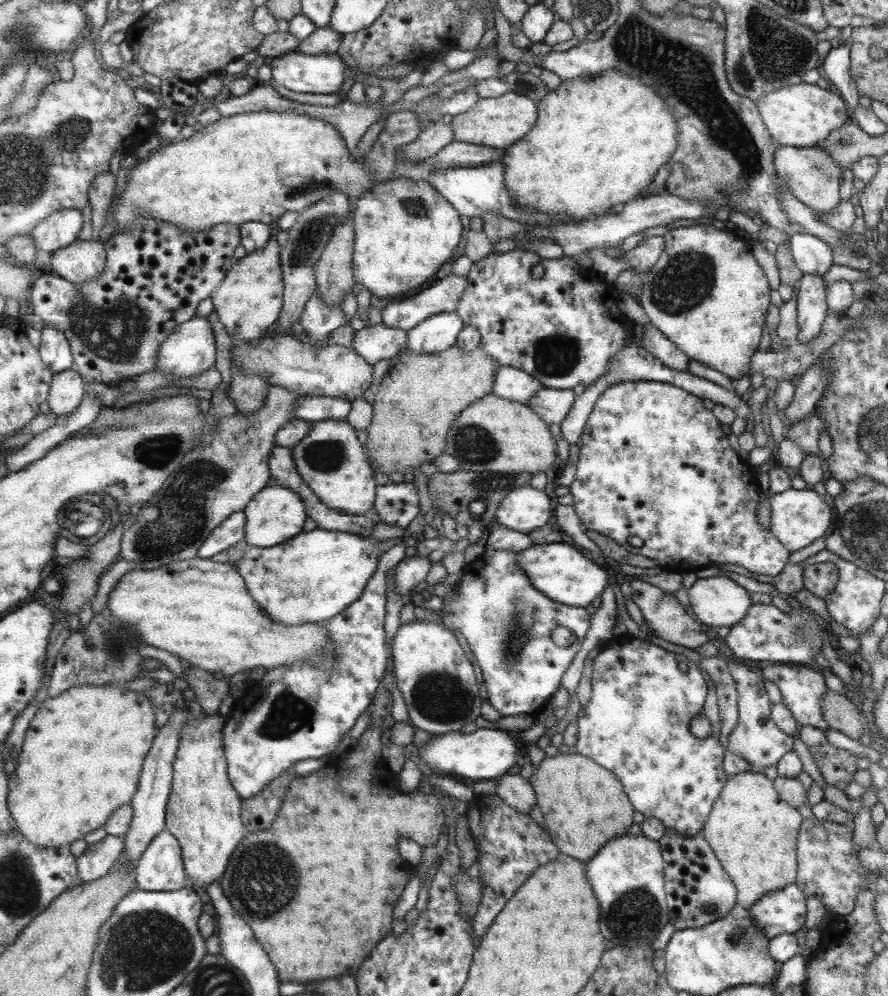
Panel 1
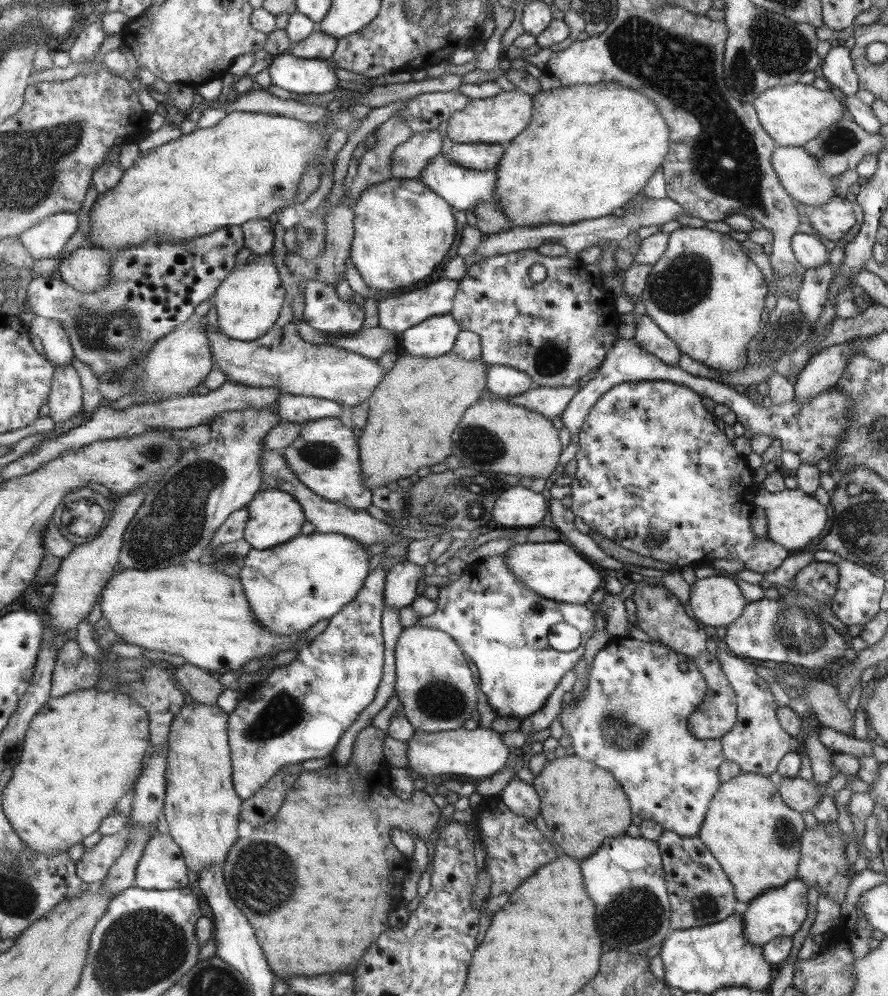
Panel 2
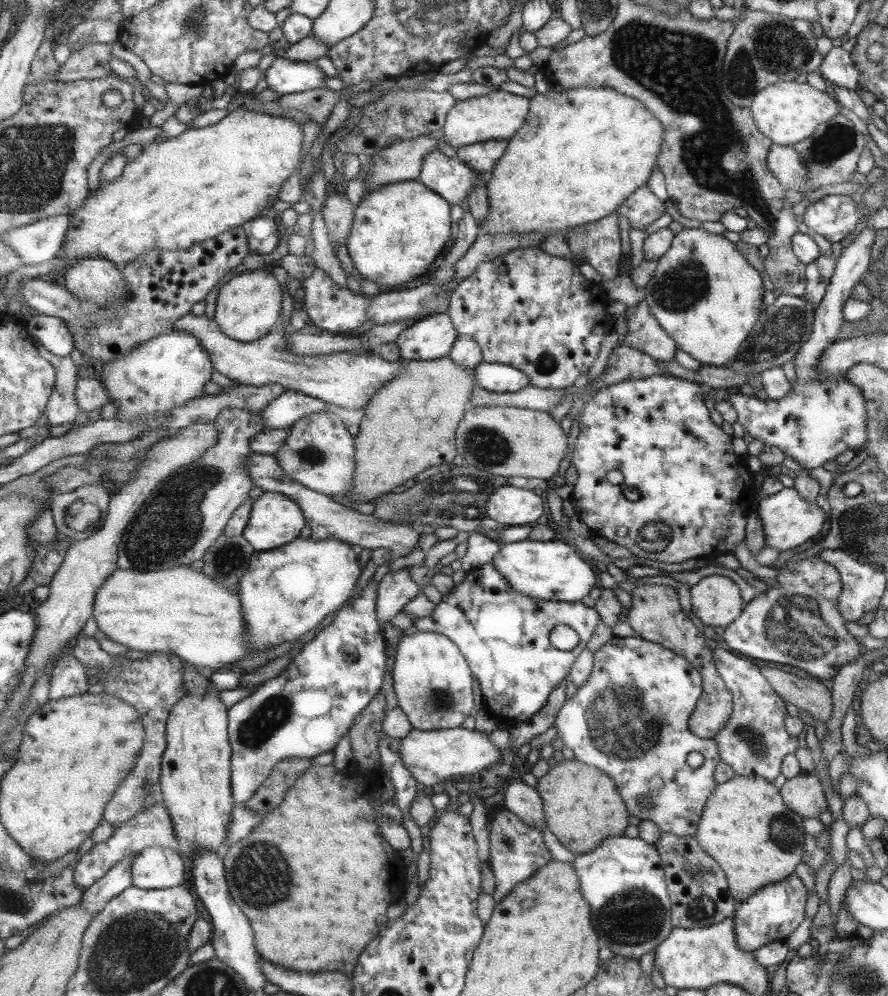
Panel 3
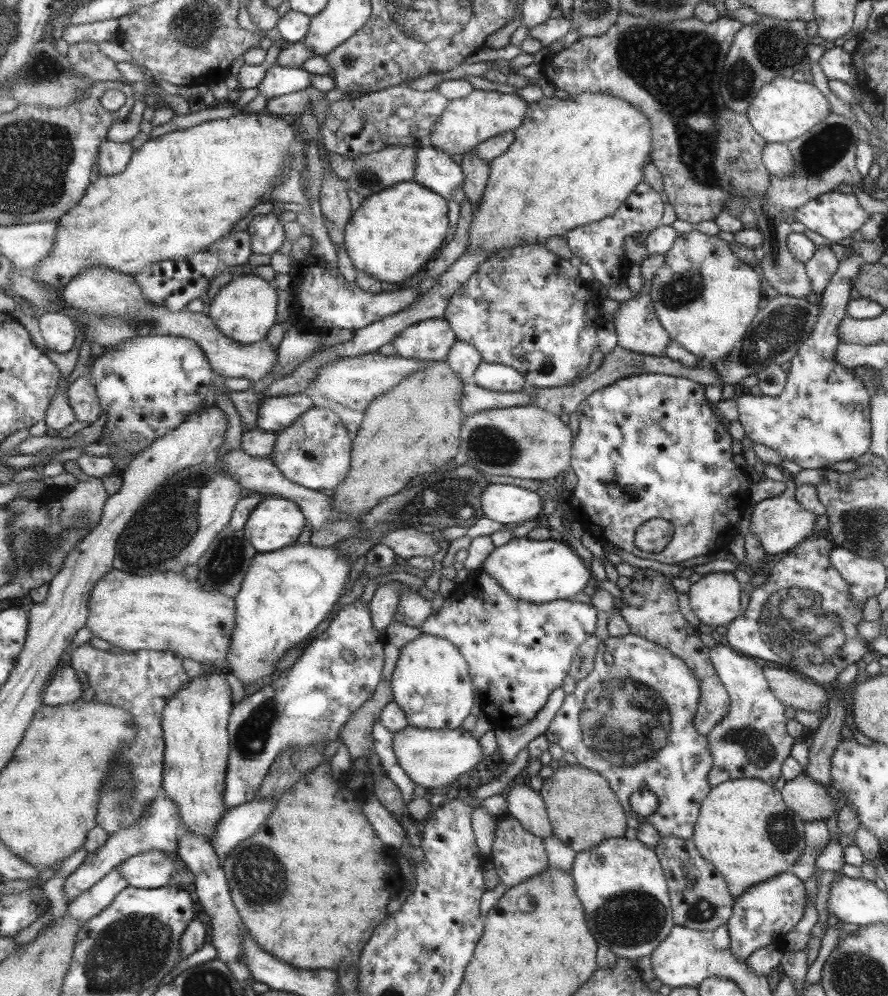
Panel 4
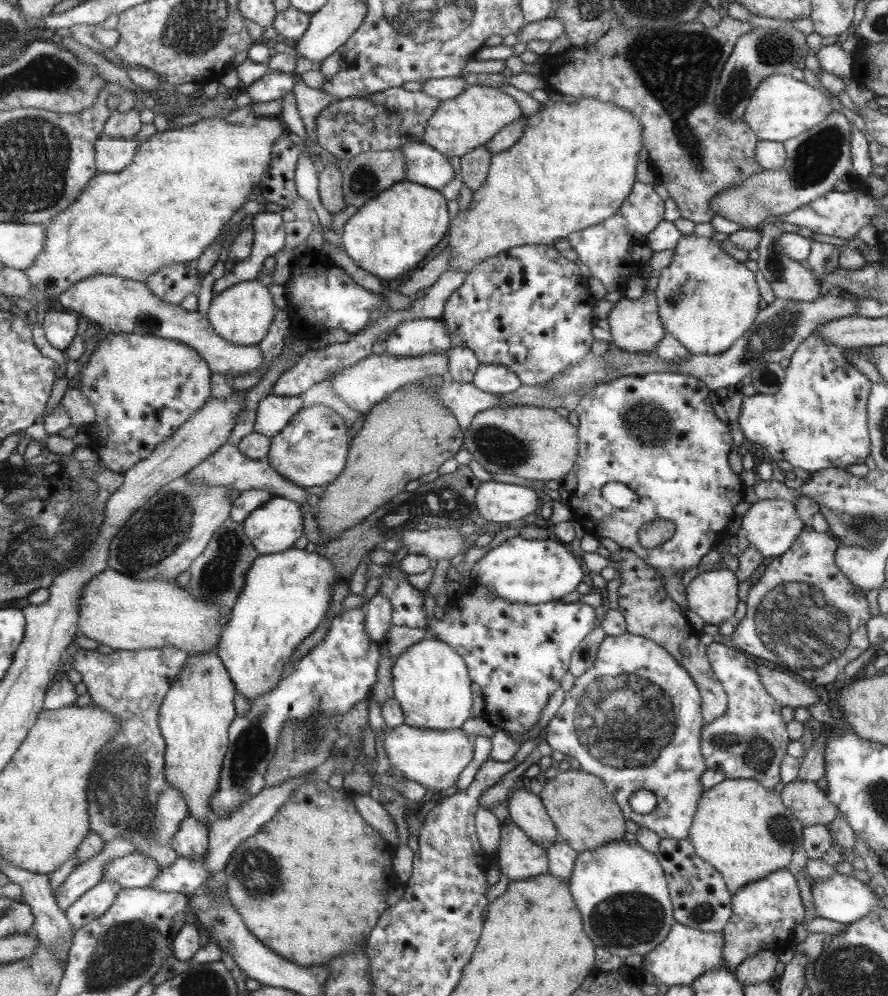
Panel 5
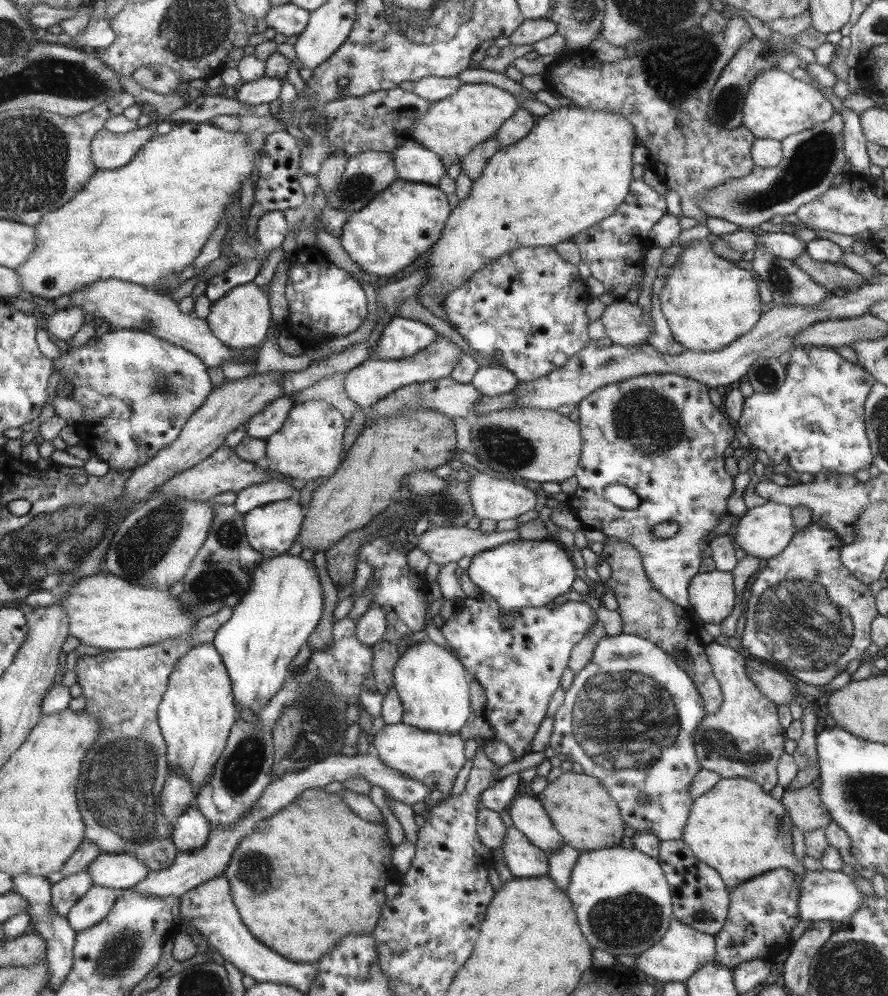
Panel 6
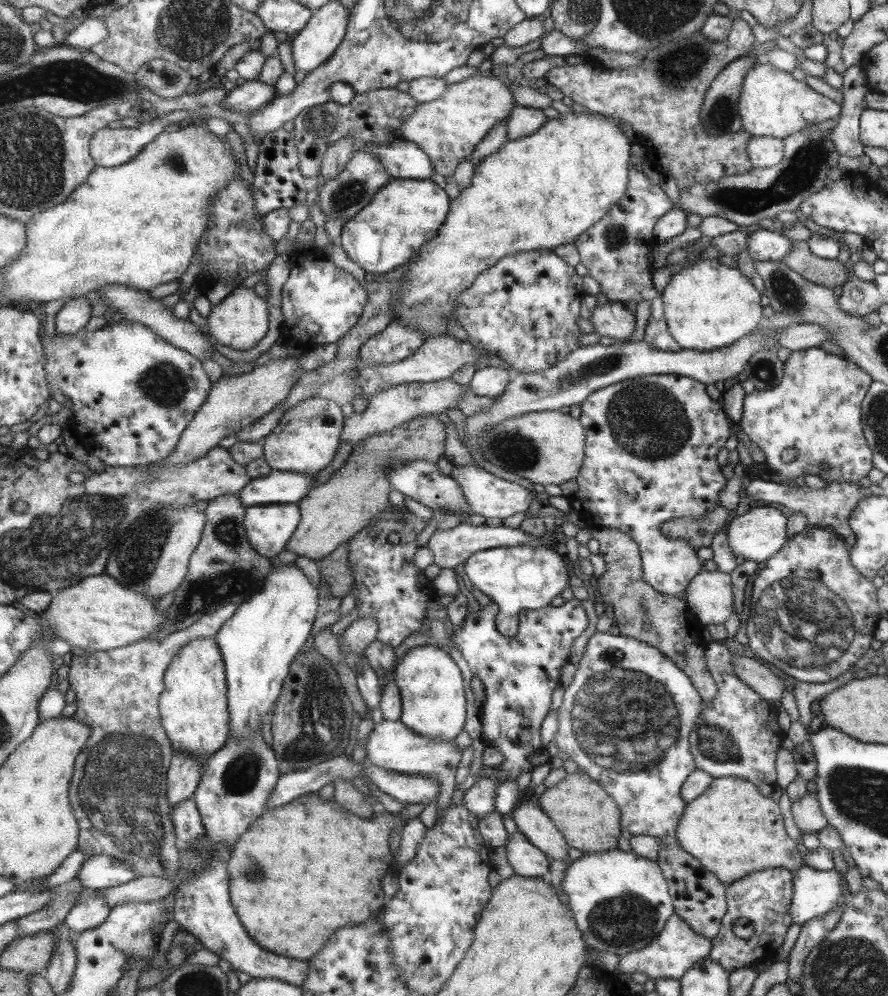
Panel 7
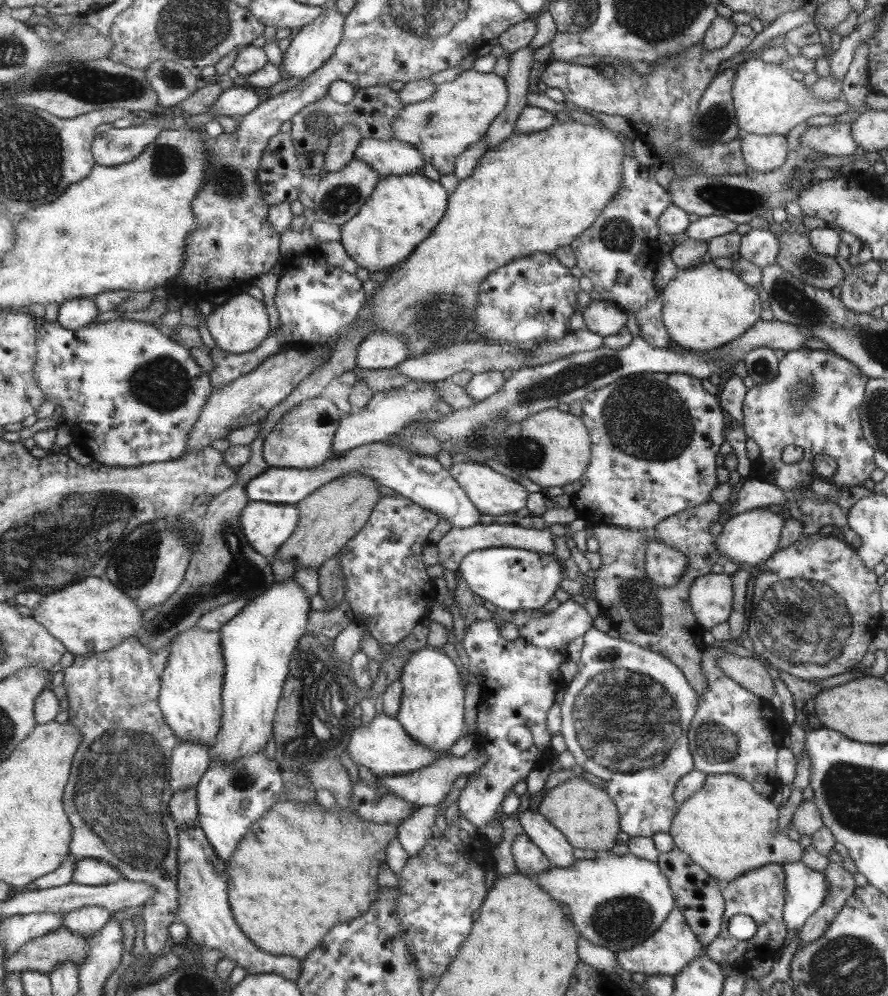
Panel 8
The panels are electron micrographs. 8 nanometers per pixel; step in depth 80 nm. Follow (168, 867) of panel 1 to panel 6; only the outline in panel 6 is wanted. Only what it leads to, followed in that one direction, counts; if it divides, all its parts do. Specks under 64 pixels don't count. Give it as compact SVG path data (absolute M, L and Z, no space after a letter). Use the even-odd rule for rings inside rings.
M101 853L89 866L94 884L128 890L151 872L138 858L129 854Z

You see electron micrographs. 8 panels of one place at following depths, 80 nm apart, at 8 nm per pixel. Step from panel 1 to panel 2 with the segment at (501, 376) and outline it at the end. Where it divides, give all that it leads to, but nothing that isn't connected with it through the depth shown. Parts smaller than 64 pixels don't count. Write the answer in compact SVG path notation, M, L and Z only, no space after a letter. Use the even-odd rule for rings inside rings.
M503 365L486 366L485 388L499 398L515 396L534 386L532 380L522 372Z

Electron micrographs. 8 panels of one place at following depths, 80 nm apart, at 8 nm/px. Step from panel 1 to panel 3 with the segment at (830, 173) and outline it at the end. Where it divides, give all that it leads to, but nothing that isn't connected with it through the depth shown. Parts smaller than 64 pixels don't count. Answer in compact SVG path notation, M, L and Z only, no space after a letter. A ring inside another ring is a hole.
M773 144L766 164L784 189L799 190L804 187L806 168L803 168L801 157L791 146Z

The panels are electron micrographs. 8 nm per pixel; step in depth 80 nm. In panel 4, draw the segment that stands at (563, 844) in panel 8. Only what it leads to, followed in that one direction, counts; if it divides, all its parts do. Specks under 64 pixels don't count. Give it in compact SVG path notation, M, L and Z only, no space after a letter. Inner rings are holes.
M515 785L505 799L506 814L519 821L526 832L543 840L551 837L551 825L542 798L531 787Z

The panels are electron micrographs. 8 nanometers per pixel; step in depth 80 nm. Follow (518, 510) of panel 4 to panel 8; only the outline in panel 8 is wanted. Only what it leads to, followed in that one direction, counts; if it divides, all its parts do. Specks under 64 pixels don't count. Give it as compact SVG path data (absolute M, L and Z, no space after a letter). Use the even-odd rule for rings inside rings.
M454 460L448 471L480 514L489 514L492 517L499 516L499 514L515 512L526 506L526 498L529 493L525 491L524 487L486 465Z

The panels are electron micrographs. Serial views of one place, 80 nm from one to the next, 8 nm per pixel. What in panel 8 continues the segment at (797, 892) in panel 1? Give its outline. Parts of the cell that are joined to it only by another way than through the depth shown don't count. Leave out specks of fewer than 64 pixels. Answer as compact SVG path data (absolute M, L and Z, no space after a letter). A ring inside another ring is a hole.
M766 864L747 871L745 874L730 880L721 886L722 897L725 901L725 915L722 919L721 930L717 938L709 944L703 954L710 957L719 965L726 962L737 970L741 962L751 959L772 959L776 949L783 944L786 933L785 921L782 920L782 910L785 906L785 872L781 865ZM733 914L745 914L756 924L754 935L748 940L739 941L727 933L727 920Z

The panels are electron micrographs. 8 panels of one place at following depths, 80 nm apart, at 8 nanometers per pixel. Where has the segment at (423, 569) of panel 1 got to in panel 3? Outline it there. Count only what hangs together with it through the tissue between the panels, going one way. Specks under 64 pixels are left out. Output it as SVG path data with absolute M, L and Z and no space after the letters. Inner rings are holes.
M406 568L386 573L377 583L375 597L375 621L379 626L402 612L403 606L421 592L419 588L409 577Z

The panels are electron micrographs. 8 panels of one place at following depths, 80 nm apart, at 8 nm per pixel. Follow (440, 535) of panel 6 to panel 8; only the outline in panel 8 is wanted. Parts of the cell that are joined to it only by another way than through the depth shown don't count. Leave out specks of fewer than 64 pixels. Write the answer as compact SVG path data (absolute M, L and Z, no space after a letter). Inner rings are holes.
M477 523L473 526L467 526L465 528L451 527L449 532L444 534L443 538L440 538L436 543L437 555L439 556L439 565L443 569L451 572L458 571L458 566L461 560L475 550L483 550L487 548L519 548L529 549L531 552L539 552L543 554L553 554L553 534L547 529L543 528L537 530L534 528L523 528L513 523L490 523L482 525Z

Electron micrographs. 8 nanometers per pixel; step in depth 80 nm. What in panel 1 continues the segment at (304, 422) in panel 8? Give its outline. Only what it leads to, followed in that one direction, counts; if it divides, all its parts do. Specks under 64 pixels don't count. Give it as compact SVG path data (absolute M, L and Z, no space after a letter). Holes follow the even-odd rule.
M331 419L311 423L305 436L290 449L293 453L294 467L323 504L334 508L337 512L344 512L351 516L368 515L368 510L374 507L375 482L371 478L371 468L366 452L363 452L355 436L355 430L350 424Z

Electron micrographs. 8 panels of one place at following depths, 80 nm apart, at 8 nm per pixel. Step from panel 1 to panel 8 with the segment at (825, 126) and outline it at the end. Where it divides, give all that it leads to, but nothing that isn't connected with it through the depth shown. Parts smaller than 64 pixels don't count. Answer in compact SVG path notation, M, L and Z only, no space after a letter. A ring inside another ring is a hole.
M749 58L735 68L735 82L731 84L731 105L734 106L738 129L741 133L761 136L786 136L796 124L807 122L811 116L837 116L847 111L843 100L821 102L815 99L809 88L793 80L790 72L781 65L759 58Z

